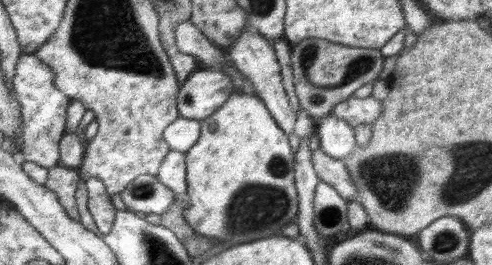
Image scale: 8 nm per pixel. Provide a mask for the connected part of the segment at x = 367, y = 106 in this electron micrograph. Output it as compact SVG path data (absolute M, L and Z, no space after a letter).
M352 95L344 102L337 104L330 116L345 120L355 128L361 124L374 124L380 116L380 101L372 96L368 98L354 98Z

